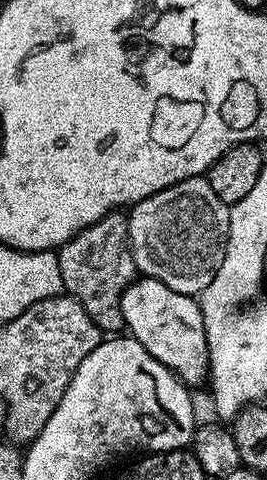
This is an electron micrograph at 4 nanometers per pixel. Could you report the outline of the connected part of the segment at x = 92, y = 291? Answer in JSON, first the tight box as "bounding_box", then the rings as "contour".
{"bounding_box":[56,210,139,334],"contour":[[[115,210],[100,218],[91,228],[78,232],[56,252],[65,295],[74,297],[80,306],[84,306],[88,318],[96,322],[103,334],[118,334],[123,331],[126,319],[122,313],[122,295],[139,275],[127,232],[127,217]]]}

